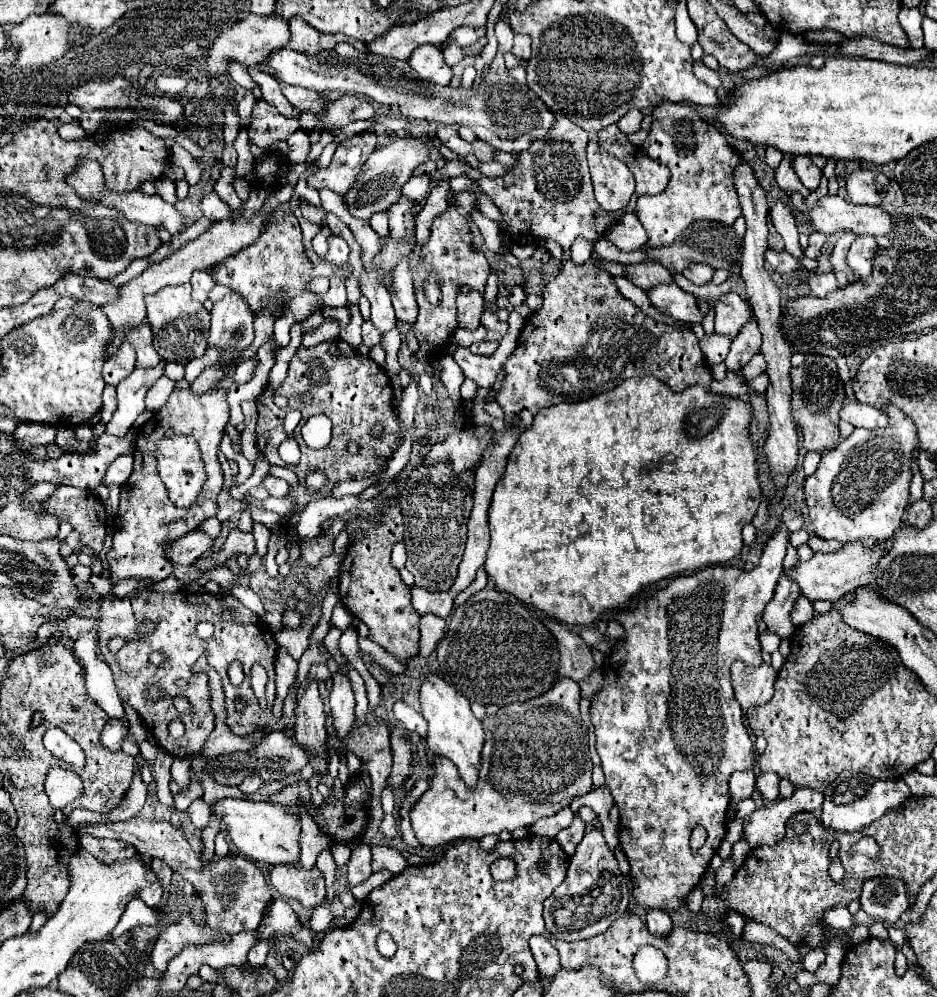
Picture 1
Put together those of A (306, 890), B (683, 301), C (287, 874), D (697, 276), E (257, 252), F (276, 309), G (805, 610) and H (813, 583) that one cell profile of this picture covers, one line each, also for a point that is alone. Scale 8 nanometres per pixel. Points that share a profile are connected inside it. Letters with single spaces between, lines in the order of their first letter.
A C
B
D
E F
G
H

